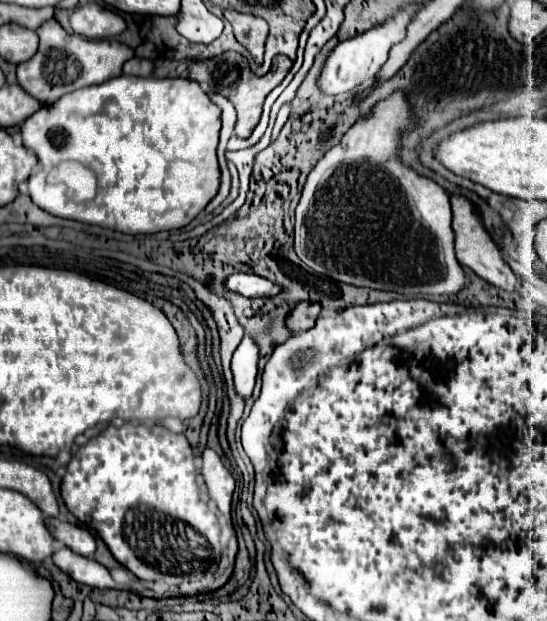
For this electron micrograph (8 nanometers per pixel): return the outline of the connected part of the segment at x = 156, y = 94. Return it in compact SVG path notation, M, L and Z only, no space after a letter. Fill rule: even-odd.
M121 74L115 80L107 80L107 82L99 84L99 86L75 90L75 92L71 92L67 96L61 96L55 104L39 108L35 114L31 114L21 124L23 146L31 148L37 154L37 158L39 158L39 166L33 170L33 174L27 180L29 196L31 196L31 200L39 208L43 208L45 212L49 212L53 216L69 218L69 220L77 220L77 222L85 222L85 224L97 224L97 226L103 226L103 228L109 228L109 230L117 230L117 232L123 232L123 234L153 234L153 232L161 232L161 230L181 228L181 226L189 224L199 212L203 212L207 202L219 190L219 164L217 164L217 156L215 156L217 142L219 142L219 128L221 128L219 114L221 114L221 110L209 100L209 96L201 90L201 86L197 82L193 82L193 80L187 80L187 78L139 78L139 76L125 76L125 74ZM67 160L79 162L79 164L83 164L83 166L87 166L89 170L95 172L95 176L97 176L97 196L93 200L83 202L83 204L73 202L73 200L69 200L65 196L65 186L63 184L49 184L47 182L49 172L57 164L67 162Z

